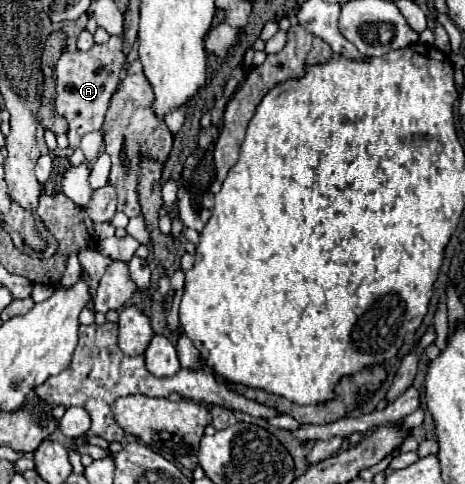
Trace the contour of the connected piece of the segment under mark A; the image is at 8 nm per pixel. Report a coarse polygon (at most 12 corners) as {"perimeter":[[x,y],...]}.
{"perimeter":[[123,38],[63,52],[55,110],[69,148],[103,126],[127,70]]}

